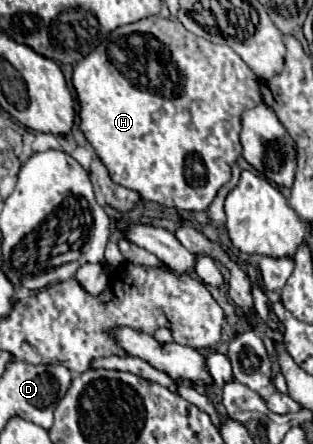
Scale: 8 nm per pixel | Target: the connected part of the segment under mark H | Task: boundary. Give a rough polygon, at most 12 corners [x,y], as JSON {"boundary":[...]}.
{"boundary":[[177,20],[73,66],[111,180],[205,210],[259,78]]}

